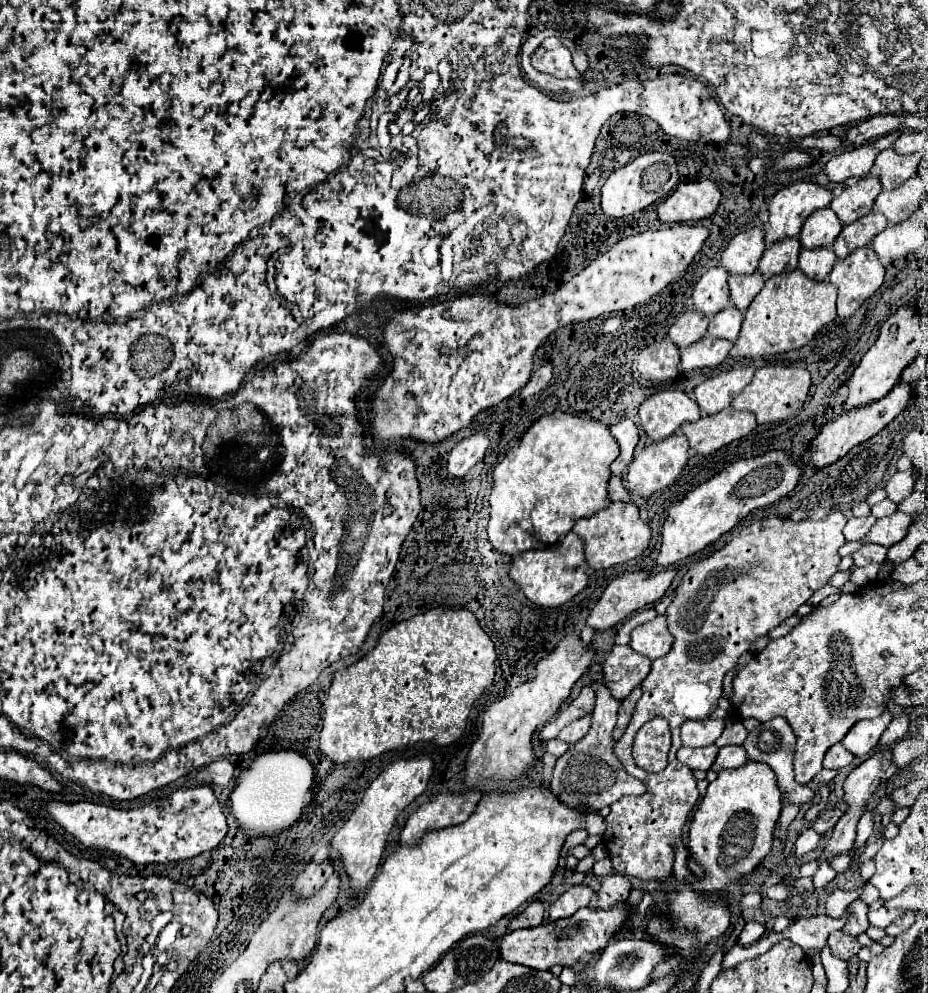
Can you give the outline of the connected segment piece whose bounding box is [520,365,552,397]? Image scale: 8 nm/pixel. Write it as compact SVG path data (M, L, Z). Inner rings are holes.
M542 365L540 369L536 369L536 371L532 373L530 381L522 387L520 395L522 395L522 397L532 397L532 395L540 393L540 391L548 385L550 379L552 379L552 365Z

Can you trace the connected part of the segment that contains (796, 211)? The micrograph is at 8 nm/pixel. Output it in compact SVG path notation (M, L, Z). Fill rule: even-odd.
M796 181L780 189L768 205L770 219L766 229L766 243L798 237L806 217L816 209L828 207L830 201L832 193L812 181Z

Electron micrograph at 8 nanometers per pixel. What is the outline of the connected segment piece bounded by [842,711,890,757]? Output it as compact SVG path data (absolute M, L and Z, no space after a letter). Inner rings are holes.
M890 711L882 713L882 717L870 719L870 721L858 721L842 739L842 745L854 755L854 757L864 757L868 755L874 745L878 743L880 735L884 729L890 725Z

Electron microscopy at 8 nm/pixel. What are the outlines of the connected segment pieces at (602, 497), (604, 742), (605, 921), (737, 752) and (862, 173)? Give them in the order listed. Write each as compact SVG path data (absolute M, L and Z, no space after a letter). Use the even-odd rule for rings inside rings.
M554 411L540 417L522 437L520 445L512 449L502 463L494 469L494 487L490 495L490 521L488 539L496 551L516 555L530 549L544 549L556 545L574 523L582 517L590 517L596 511L608 507L610 465L618 457L618 443L612 437L608 425L594 419L580 419L576 415Z
M598 683L596 689L596 707L592 713L592 729L590 733L572 745L558 761L550 779L550 789L570 807L576 807L580 803L600 811L606 805L616 803L618 799L626 795L644 795L646 787L642 781L630 777L618 757L614 755L614 739L612 739L612 729L616 725L616 713L618 713L620 701L614 701L606 689L602 689L602 683Z
M622 903L610 911L602 911L602 909L590 911L588 907L584 907L568 919L550 921L532 929L510 931L500 939L500 947L498 947L500 959L538 971L548 971L554 965L562 965L562 967L574 965L578 959L588 957L598 949L604 949L612 939L612 935L622 929L622 923L626 921L628 915L630 915L628 903Z
M728 745L728 747L722 747L714 765L712 765L712 771L722 771L722 769L734 769L734 767L740 767L748 761L746 757L746 751L742 745Z
M874 145L856 147L852 151L832 157L826 163L826 173L834 183L842 183L848 177L866 177L870 173L870 167L874 165L876 155L878 155L878 149Z

